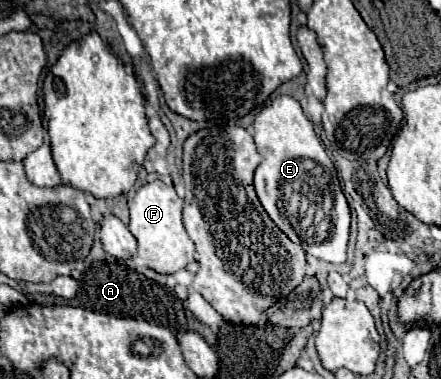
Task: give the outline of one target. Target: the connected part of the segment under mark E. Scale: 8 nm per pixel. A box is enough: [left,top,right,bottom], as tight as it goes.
[252,94,350,264]

